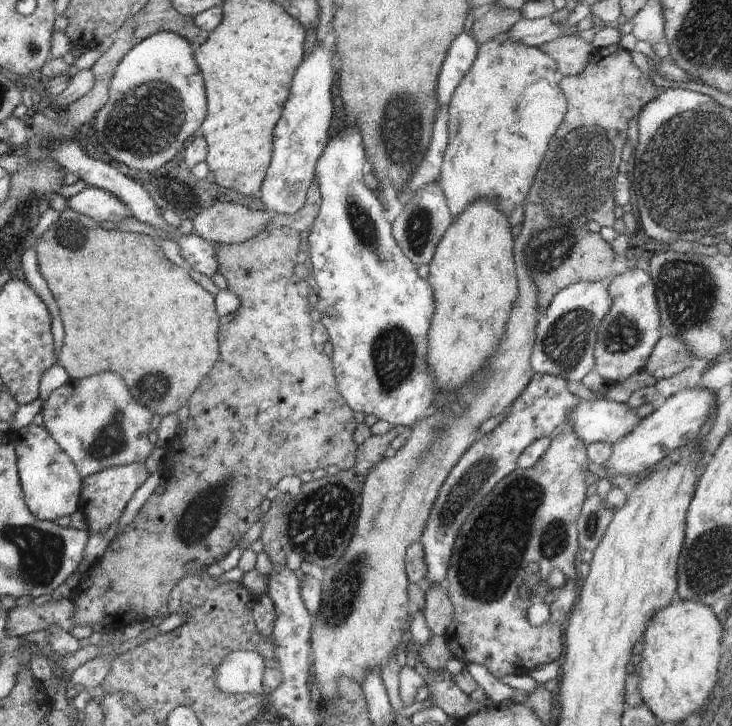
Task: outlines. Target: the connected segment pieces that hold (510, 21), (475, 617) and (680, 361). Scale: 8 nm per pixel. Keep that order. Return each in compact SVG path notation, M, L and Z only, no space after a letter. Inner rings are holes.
M495 4L486 8L486 14L472 25L470 34L479 45L483 45L507 33L520 19L522 15L519 10L505 9Z
M567 419L550 440L546 452L533 467L514 469L514 472L500 480L481 503L471 510L464 524L457 530L446 573L445 589L454 609L450 631L444 636L446 642L452 646L454 658L466 665L481 664L497 679L506 674L526 675L536 666L554 662L562 656L562 628L568 626L571 608L579 594L575 582L580 555L577 520L586 500L589 486L586 478L590 474L589 466L592 462L587 455L587 446L575 435L570 419ZM532 562L538 564L537 574L543 583L553 570L560 570L566 579L564 586L547 599L550 618L547 624L540 626L532 626L528 621L527 609L533 600L529 594L532 592L522 584L526 568Z
M663 335L654 346L644 369L660 380L680 374L694 363L695 356L678 337Z

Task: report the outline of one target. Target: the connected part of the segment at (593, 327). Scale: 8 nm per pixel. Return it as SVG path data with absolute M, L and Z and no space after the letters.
M580 281L578 284L574 283L559 290L545 310L540 309L537 314L537 329L531 350L533 371L540 374L553 374L565 378L568 382L572 382L572 380L584 381L589 373L595 372L593 348L597 341L597 328L609 311L610 305L609 292L602 282Z

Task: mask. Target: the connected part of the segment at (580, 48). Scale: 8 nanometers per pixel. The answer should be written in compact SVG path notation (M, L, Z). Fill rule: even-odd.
M572 35L556 37L538 48L554 59L558 74L564 77L582 72L596 51L590 42Z

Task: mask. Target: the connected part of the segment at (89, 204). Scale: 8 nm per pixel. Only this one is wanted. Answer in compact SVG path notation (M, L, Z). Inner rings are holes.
M87 187L81 192L68 197L66 200L55 198L55 204L61 208L85 214L101 223L103 220L111 220L119 224L124 218L133 217L131 208L110 191Z

